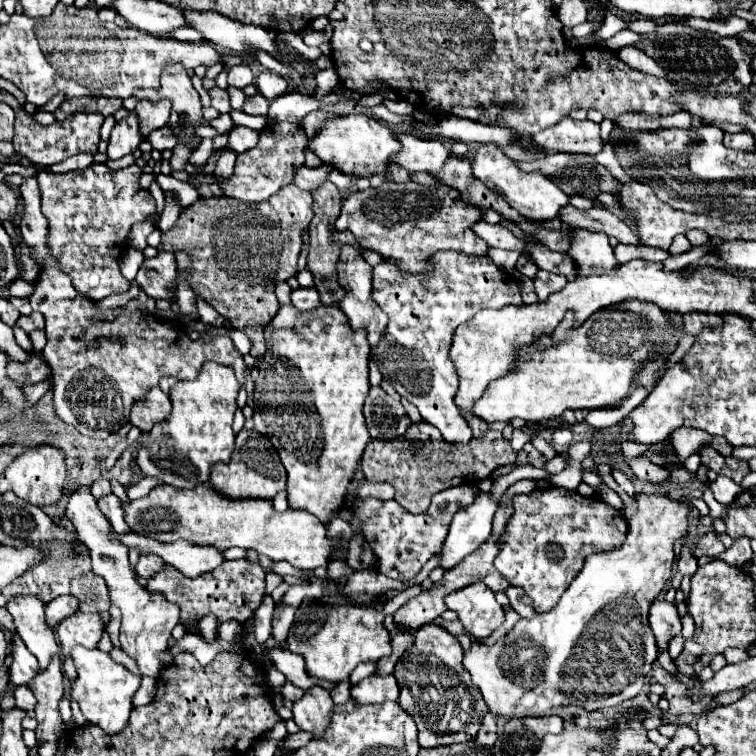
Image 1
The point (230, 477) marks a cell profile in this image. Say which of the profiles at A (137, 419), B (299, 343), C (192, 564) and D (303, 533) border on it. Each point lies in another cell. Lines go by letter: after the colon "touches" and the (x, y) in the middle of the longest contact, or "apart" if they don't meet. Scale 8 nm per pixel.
A: apart
B: touches (277, 452)
C: apart
D: touches (233, 498)

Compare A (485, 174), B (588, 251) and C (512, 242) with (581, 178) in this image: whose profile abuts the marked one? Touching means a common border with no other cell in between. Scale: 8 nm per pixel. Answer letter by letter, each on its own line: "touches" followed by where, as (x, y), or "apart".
A: touches (544, 175)
B: apart
C: apart

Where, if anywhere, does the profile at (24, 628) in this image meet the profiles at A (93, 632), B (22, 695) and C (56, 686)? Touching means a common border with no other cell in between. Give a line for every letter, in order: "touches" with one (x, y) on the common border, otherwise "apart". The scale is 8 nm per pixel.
A: touches (57, 642)
B: apart
C: touches (48, 662)

